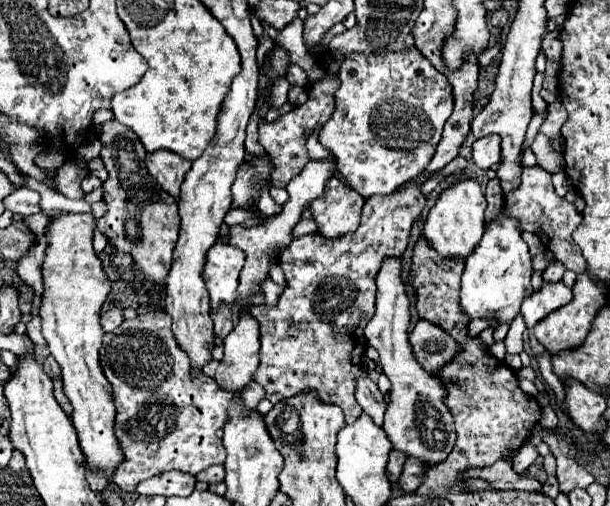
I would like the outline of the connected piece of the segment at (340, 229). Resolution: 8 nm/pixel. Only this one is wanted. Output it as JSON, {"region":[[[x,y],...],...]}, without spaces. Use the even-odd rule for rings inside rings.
{"region":[[[338,177],[326,185],[322,199],[316,199],[310,205],[314,221],[318,223],[318,233],[326,237],[338,237],[356,231],[360,225],[362,207],[364,197]]]}

